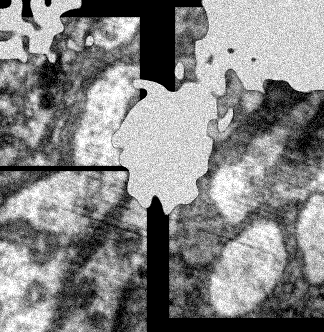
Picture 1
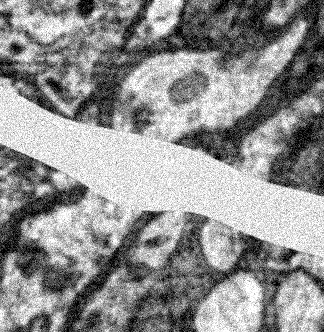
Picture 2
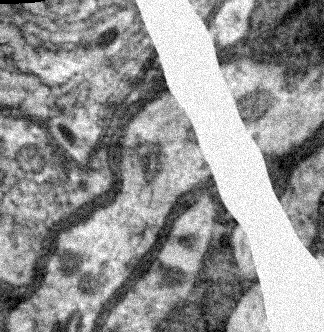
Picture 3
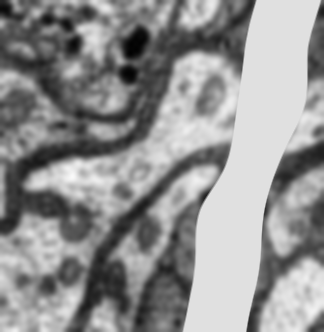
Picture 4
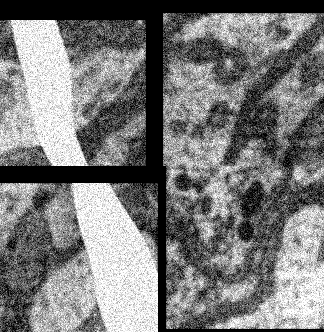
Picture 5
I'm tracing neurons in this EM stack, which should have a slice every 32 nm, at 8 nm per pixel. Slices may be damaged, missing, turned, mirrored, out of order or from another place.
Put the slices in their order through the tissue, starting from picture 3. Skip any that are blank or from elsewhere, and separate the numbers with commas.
3, 2, 1, 5, 4

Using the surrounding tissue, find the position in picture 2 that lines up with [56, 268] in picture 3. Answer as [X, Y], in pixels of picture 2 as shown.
[17, 266]

